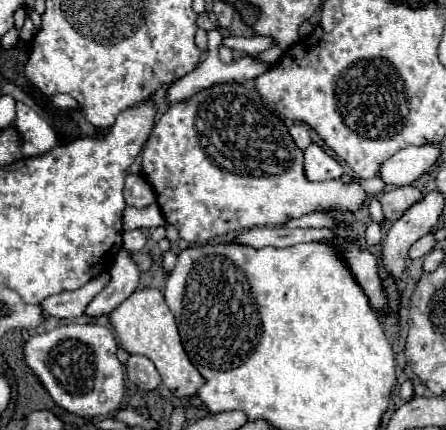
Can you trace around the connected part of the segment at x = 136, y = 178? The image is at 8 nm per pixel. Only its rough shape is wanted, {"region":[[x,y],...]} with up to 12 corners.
{"region":[[142,174],[126,176],[124,198],[144,208],[156,202],[150,182]]}

